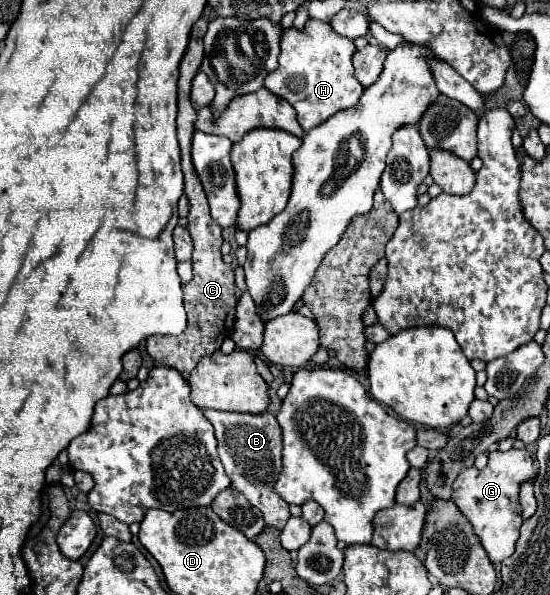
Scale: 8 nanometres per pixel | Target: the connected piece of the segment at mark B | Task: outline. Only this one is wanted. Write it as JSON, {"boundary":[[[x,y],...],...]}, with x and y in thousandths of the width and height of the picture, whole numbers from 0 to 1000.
{"boundary":[[[371,687],[371,697],[389,718],[396,738],[396,765],[411,788],[411,798],[422,808],[422,818],[447,832],[447,839],[469,852],[480,866],[484,882],[502,889],[516,889],[527,872],[524,845],[498,829],[498,808],[505,808],[505,795],[513,788],[513,721],[505,721],[505,708],[495,694],[458,697],[458,694],[418,694]]]}

